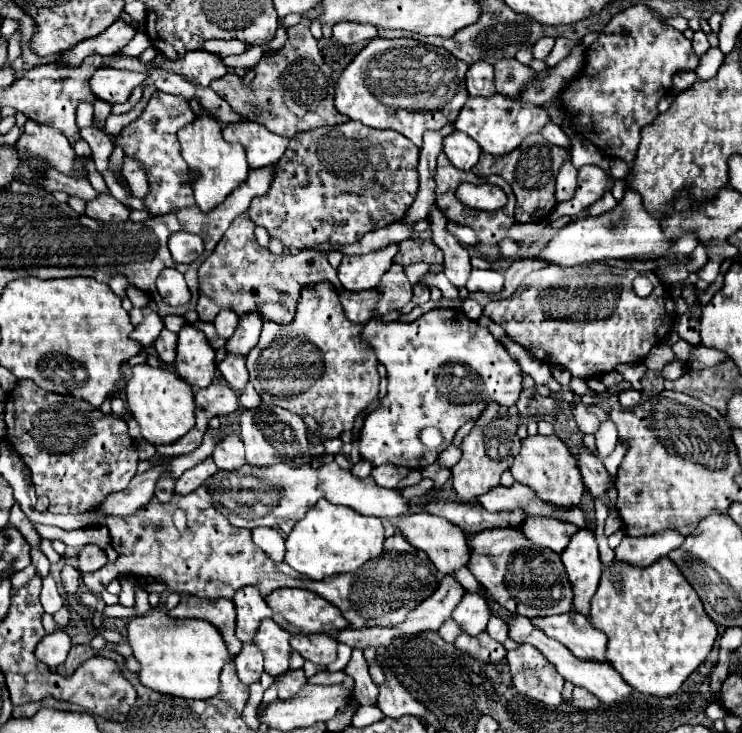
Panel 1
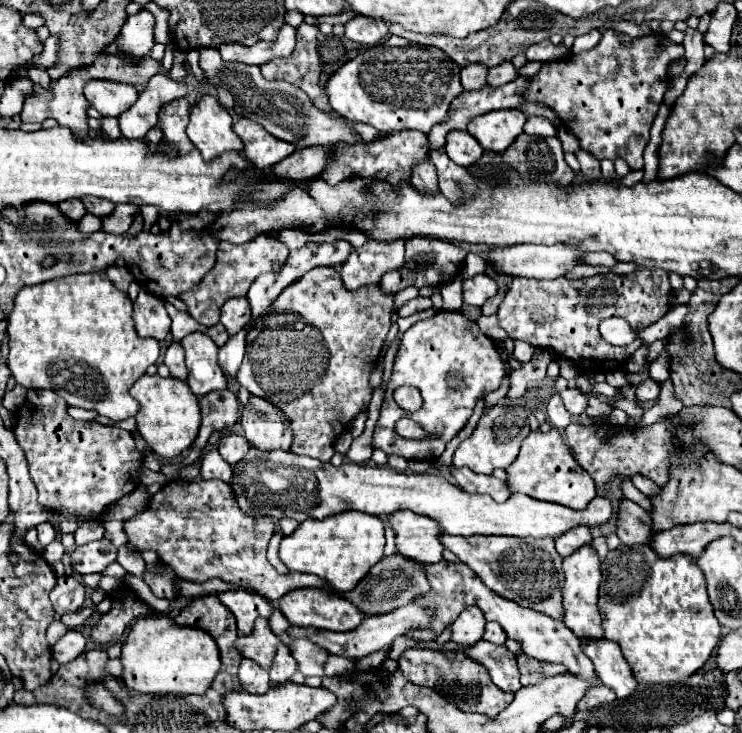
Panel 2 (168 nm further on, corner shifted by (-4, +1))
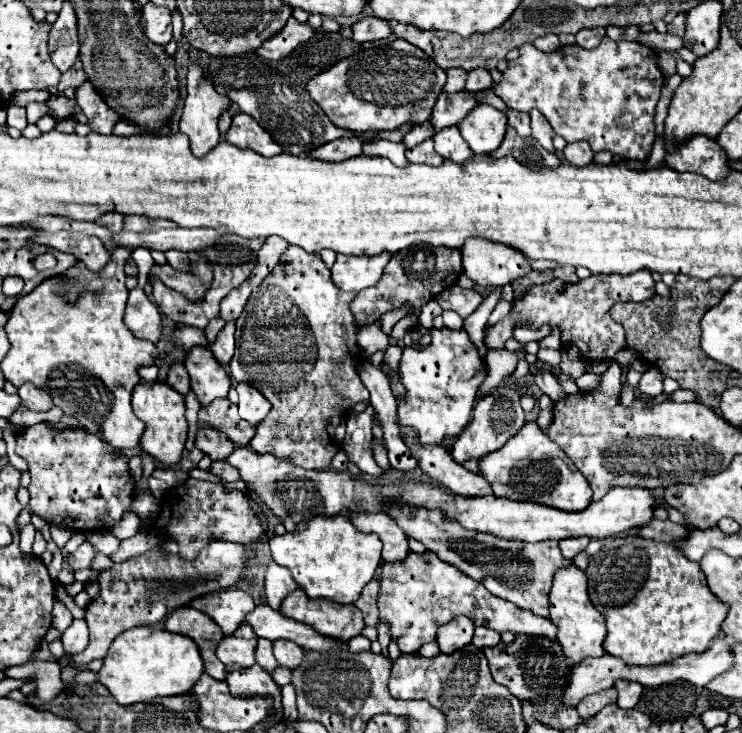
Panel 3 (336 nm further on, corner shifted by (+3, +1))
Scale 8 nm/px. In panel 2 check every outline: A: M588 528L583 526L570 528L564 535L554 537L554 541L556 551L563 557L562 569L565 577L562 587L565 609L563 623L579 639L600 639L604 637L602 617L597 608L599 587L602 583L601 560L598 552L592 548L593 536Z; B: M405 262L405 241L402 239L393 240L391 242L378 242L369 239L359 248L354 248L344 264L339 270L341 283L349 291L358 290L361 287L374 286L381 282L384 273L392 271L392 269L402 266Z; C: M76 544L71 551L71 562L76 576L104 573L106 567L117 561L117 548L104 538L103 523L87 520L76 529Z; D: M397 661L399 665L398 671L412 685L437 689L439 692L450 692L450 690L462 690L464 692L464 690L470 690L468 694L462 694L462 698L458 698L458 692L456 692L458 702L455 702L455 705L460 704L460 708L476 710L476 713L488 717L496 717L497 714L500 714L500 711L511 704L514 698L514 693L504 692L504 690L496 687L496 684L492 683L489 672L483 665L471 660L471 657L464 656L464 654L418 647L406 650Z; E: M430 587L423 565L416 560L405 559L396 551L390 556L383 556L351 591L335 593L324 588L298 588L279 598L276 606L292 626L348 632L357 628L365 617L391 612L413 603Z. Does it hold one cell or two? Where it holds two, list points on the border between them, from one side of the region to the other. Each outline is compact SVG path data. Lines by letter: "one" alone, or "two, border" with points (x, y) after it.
A: two, border (591, 543), (585, 543), (576, 551), (563, 557)
B: one
C: two, border (103, 538), (89, 541), (75, 545)
D: one
E: two, border (336, 595), (348, 599), (365, 616)

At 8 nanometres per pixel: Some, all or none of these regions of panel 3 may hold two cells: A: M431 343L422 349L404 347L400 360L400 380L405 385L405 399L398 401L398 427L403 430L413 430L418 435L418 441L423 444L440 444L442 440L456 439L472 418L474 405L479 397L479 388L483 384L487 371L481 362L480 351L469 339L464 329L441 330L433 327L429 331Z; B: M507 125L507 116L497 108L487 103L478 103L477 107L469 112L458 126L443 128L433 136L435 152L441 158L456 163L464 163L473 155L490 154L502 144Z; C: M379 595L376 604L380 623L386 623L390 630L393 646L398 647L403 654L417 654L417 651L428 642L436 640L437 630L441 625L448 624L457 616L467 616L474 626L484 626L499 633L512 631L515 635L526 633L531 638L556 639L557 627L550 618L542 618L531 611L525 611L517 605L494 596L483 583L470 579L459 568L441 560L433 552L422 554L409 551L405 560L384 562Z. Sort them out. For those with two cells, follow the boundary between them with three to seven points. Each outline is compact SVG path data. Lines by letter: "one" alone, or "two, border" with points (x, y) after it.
A: one
B: two, border (457, 126), (460, 135), (474, 154)
C: one

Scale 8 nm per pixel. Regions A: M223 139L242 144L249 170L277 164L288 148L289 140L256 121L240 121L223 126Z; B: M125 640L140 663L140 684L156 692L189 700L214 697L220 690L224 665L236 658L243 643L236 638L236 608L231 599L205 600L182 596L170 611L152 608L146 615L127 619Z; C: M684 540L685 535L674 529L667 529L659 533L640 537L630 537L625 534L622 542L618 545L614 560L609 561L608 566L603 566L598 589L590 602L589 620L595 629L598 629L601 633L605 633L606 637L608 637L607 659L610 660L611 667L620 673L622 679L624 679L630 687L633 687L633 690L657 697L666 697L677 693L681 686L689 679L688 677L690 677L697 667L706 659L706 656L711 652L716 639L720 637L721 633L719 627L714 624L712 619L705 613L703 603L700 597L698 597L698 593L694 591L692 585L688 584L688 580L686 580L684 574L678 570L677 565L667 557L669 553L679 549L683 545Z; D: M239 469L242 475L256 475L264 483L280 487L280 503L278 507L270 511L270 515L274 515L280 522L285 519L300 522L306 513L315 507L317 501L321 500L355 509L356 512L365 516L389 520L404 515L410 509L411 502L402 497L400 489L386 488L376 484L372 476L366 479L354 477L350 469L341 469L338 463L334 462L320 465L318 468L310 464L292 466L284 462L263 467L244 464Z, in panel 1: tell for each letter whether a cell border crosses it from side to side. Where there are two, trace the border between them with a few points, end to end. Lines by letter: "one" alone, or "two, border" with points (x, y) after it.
A: one
B: two, border (167, 612), (169, 616), (174, 618), (207, 620), (219, 632), (227, 652), (232, 658)
C: two, border (666, 556), (648, 566), (637, 566), (616, 557)
D: one

